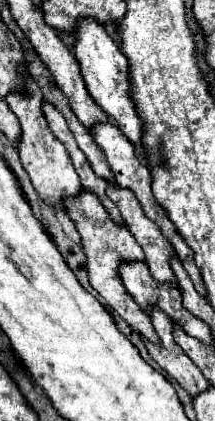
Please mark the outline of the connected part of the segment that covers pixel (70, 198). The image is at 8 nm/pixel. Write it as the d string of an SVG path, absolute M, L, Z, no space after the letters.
M83 189L77 195L65 195L63 205L81 235L81 245L83 245L83 251L87 257L87 271L89 271L91 287L133 327L133 331L145 335L153 343L159 343L159 337L151 325L149 315L143 313L143 309L135 303L135 299L131 299L131 295L127 295L127 289L123 287L123 283L119 279L117 267L121 261L145 261L143 249L135 241L129 227L115 225L115 221L107 213L107 209L101 205L99 197L95 193L91 193L89 189Z

